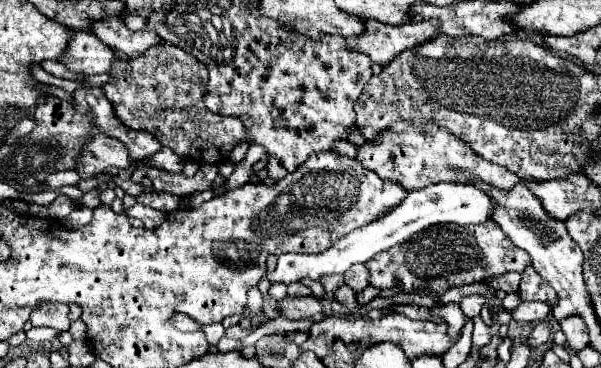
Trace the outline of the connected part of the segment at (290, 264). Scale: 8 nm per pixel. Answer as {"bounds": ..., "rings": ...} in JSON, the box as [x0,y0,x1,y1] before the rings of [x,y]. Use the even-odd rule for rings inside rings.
{"bounds":[267,182,493,284],"rings":[[[439,182],[439,184],[427,186],[427,188],[409,192],[409,196],[393,212],[389,212],[387,216],[383,216],[363,228],[349,232],[347,236],[337,240],[331,248],[327,248],[325,252],[319,252],[315,256],[313,254],[281,254],[277,260],[277,268],[273,272],[269,272],[267,278],[271,282],[285,282],[285,284],[301,282],[305,278],[319,282],[327,274],[347,272],[351,264],[371,260],[375,254],[405,242],[409,236],[423,232],[431,224],[445,224],[445,222],[481,224],[485,220],[491,220],[491,210],[493,210],[493,202],[485,192],[481,192],[469,184]]]}

